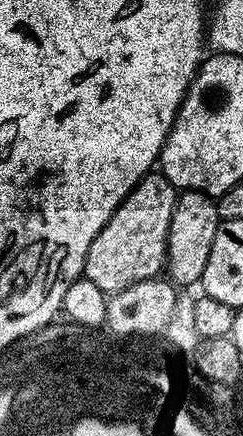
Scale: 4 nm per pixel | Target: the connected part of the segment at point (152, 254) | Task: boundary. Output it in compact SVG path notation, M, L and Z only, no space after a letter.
M150 171L143 177L111 214L107 226L95 234L95 242L87 250L84 279L112 294L140 280L160 277L167 264L167 238L178 195L178 189L160 171Z

